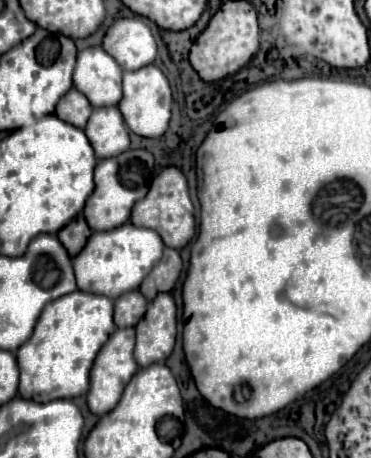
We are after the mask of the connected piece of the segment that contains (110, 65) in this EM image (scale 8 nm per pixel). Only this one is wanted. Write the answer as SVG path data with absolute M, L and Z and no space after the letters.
M88 47L78 53L74 69L74 87L88 97L94 107L118 105L122 99L122 67L102 47Z

